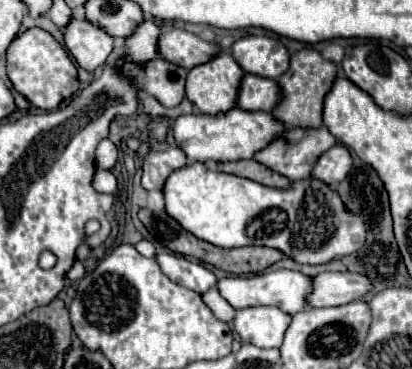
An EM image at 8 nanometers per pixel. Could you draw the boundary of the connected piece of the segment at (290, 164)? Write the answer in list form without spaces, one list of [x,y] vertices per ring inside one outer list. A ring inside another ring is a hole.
[[[321,125],[319,129],[287,127],[287,139],[285,137],[273,139],[265,149],[255,153],[255,161],[267,165],[269,169],[273,169],[277,173],[281,173],[289,181],[297,181],[297,179],[309,177],[313,167],[315,167],[315,163],[317,163],[317,159],[321,157],[321,153],[325,153],[333,145],[335,145],[335,137],[329,133],[329,129],[325,125]]]

